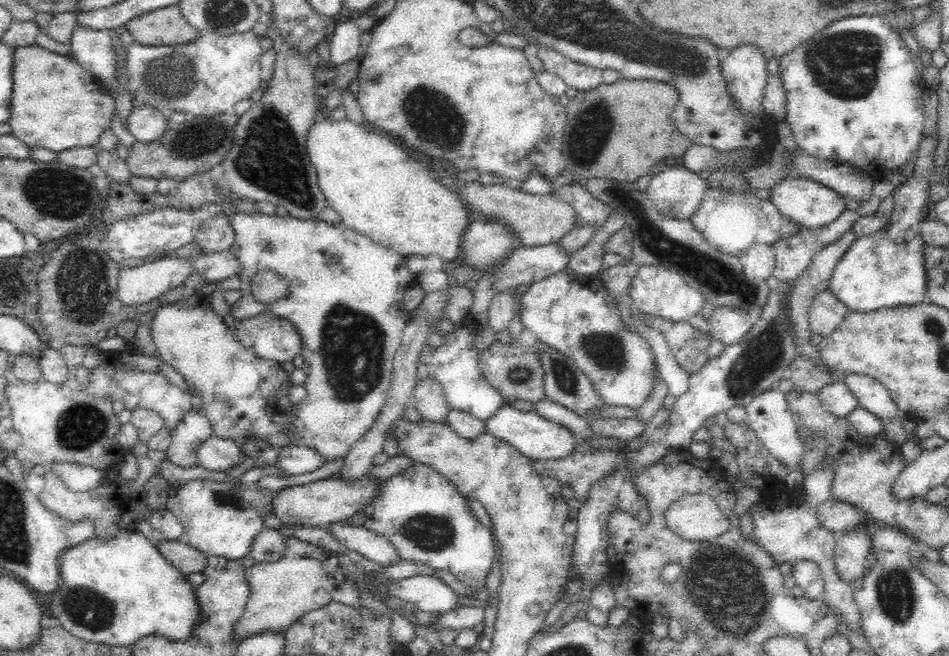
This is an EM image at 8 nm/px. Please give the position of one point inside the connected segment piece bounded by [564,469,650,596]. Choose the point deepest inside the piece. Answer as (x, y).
(616, 490)

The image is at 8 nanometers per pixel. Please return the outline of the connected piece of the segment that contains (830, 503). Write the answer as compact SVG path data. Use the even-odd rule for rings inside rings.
M831 498L817 506L817 519L824 528L840 535L860 525L860 510L853 504Z

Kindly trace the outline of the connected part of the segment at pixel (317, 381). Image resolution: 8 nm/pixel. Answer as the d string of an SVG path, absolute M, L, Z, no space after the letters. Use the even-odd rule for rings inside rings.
M227 212L226 214L228 223L232 225L235 234L234 242L232 242L228 249L230 249L230 252L234 253L234 257L238 259L238 265L240 265L239 277L241 280L239 288L240 298L229 306L230 315L233 316L235 322L238 322L242 319L252 318L257 314L268 311L274 313L277 317L290 321L290 324L294 325L294 330L298 331L300 339L302 339L302 351L300 352L300 356L302 356L304 364L302 369L307 375L305 383L303 384L306 390L306 396L290 414L292 428L282 433L284 433L286 437L290 437L290 439L294 438L292 444L302 445L314 450L314 452L318 453L318 456L322 457L322 461L324 462L336 461L339 458L343 460L349 453L351 446L356 441L359 441L366 432L372 428L380 409L384 406L386 398L388 398L390 384L392 382L393 360L397 350L402 344L403 333L407 326L405 316L407 312L403 310L403 296L406 294L407 290L410 290L411 285L414 284L413 273L410 272L408 265L408 257L403 254L398 254L391 248L380 246L367 236L352 230L342 222L332 224L325 220L299 219L292 216L271 216L266 213L244 214ZM266 270L285 276L289 282L288 294L276 299L273 303L270 303L269 306L264 306L264 304L256 301L254 295L250 293L252 278L254 278L258 272Z

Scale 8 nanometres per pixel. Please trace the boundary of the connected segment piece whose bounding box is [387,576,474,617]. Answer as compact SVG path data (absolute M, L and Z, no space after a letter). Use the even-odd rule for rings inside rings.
M412 576L389 582L387 590L395 596L414 604L414 609L424 613L436 613L440 617L462 604L474 603L456 596L451 587L436 576Z

